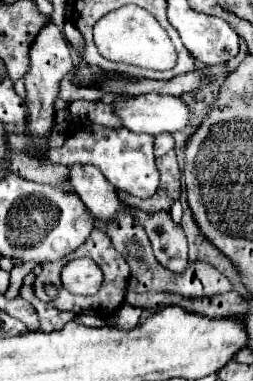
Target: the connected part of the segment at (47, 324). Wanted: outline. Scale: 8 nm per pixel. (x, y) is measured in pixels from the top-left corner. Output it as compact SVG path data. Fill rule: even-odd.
M30 273L26 279L24 279L24 285L20 289L20 295L26 297L34 309L38 311L40 315L40 329L44 333L52 333L52 331L58 331L62 329L68 321L72 321L76 317L76 313L70 313L70 311L58 311L52 303L42 303L34 291L32 291L32 283L34 283L34 273Z

